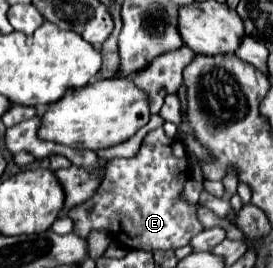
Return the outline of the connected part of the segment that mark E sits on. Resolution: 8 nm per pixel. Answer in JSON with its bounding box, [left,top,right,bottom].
[67,128,203,250]

